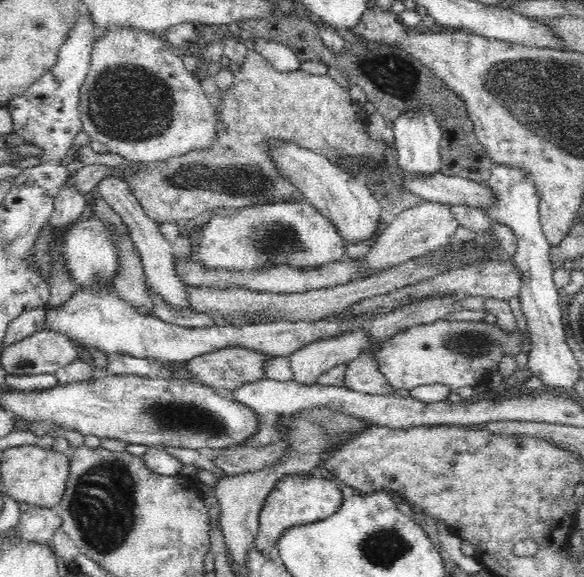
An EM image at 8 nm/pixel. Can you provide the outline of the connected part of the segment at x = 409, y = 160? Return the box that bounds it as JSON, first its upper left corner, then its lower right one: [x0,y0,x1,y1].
[394,104,441,175]

